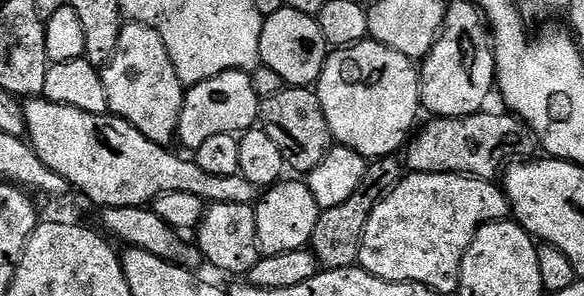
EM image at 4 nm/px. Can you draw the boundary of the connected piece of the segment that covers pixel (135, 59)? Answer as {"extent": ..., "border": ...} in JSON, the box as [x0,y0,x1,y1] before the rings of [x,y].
{"extent":[101,23,186,146],"border":[[[123,23],[120,42],[116,42],[116,54],[112,54],[101,73],[113,115],[129,122],[152,142],[163,146],[175,143],[186,94],[176,74],[176,66],[172,66],[172,58],[168,58],[168,50],[154,30],[143,24]]]}

